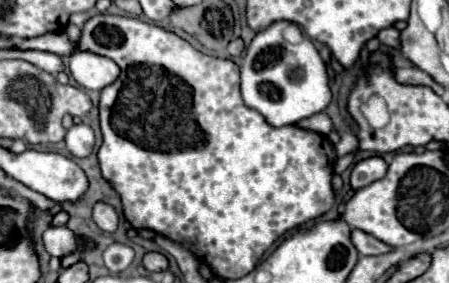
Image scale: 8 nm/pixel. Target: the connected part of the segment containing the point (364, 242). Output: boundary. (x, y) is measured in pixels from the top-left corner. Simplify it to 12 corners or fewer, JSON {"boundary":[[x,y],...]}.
{"boundary":[[352,230],[352,242],[362,256],[370,254],[370,236]]}

